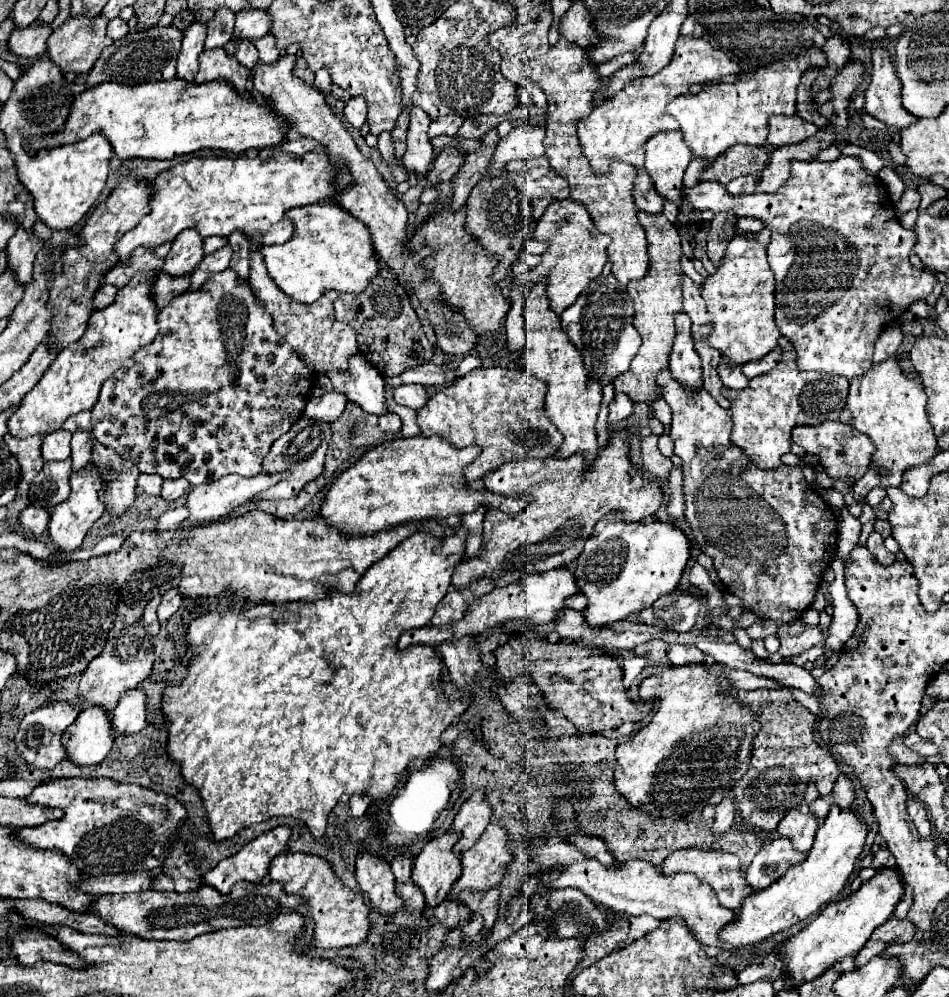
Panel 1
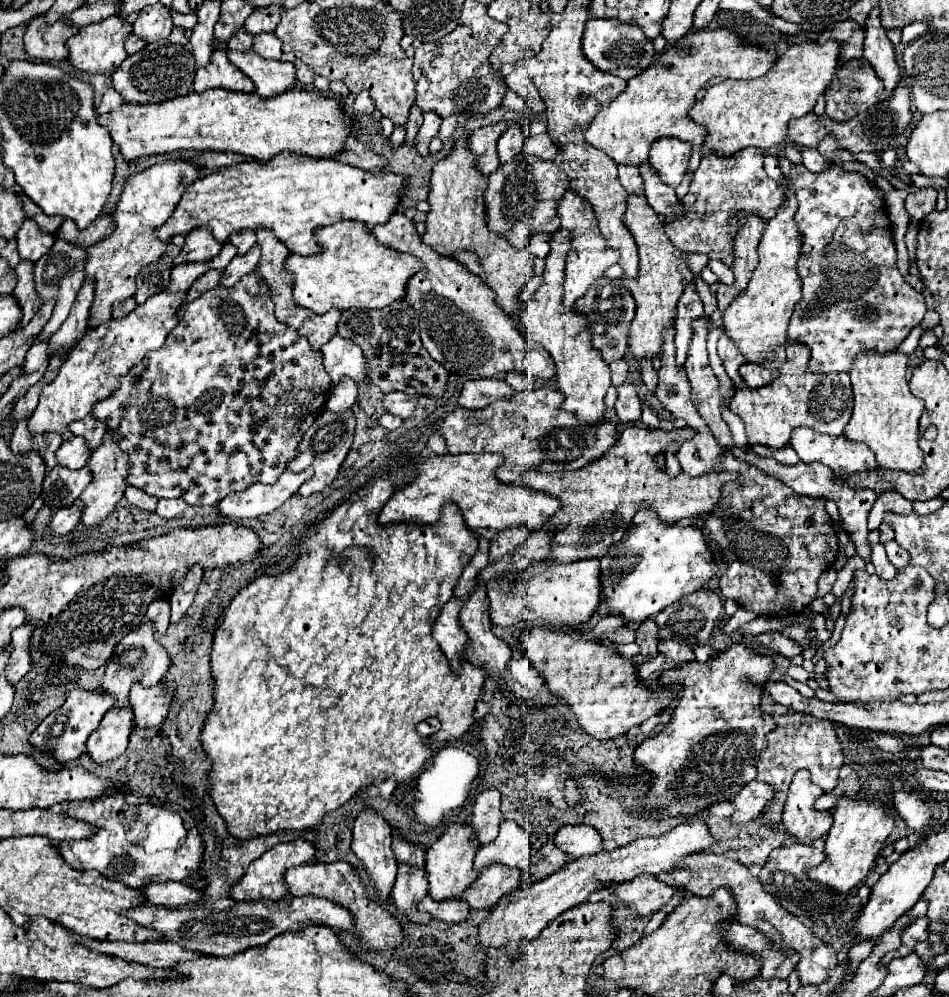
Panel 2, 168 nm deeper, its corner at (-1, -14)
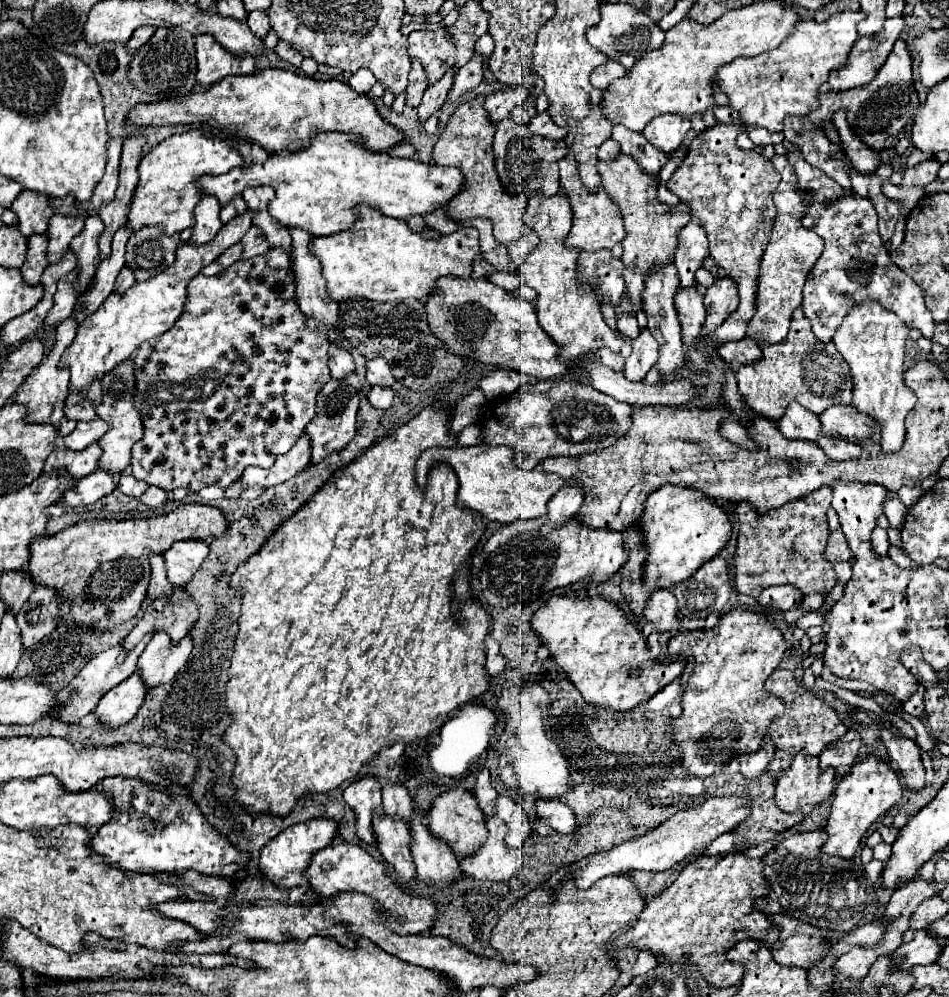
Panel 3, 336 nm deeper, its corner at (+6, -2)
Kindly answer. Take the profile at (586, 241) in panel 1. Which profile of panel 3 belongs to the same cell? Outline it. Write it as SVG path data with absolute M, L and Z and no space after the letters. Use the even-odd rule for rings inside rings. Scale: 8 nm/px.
M572 154L562 158L562 162L558 162L558 164L560 164L560 182L568 194L572 210L574 210L574 224L568 234L566 246L596 252L602 248L612 248L614 244L622 242L622 238L626 234L626 230L622 226L622 214L620 214L618 206L614 206L614 202L610 202L610 196L606 194L606 190L602 190L602 186L598 186L592 192L582 184L582 180L578 176L578 166L576 166L576 160Z

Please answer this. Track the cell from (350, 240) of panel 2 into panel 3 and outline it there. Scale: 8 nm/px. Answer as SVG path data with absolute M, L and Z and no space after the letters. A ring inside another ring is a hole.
M358 206L360 220L344 232L326 238L314 238L312 254L322 262L322 274L332 300L366 298L374 302L392 300L428 300L436 294L436 280L442 276L470 278L474 256L480 254L476 228L460 228L452 234L426 238L412 232L404 220L394 220L374 206Z

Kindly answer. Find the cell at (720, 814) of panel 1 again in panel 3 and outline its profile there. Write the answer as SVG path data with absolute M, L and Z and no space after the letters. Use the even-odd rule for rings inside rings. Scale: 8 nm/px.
M764 742L760 746L760 750L756 750L754 754L748 754L748 756L740 758L740 770L742 770L742 774L746 778L760 776L768 768L772 756L774 756L774 742Z

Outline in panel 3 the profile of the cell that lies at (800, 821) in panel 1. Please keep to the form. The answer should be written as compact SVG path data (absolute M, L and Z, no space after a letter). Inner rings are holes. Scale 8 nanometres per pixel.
M800 752L794 756L788 770L782 772L776 784L776 804L794 812L804 806L816 806L830 798L836 774L834 770L820 770L820 760Z

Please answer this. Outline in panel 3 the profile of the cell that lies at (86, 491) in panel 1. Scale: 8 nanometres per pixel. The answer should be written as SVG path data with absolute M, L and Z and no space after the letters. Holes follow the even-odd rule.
M128 358L122 362L122 366L116 366L102 378L102 402L96 406L98 418L110 422L112 430L108 430L102 440L98 442L102 448L102 458L100 458L100 470L108 472L124 472L130 466L130 448L134 442L138 442L144 436L144 426L142 418L138 414L138 408L134 406L134 358Z

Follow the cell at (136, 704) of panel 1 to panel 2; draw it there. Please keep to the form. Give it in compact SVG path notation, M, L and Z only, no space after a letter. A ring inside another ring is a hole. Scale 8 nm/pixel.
M137 684L129 692L129 708L133 710L133 716L135 716L133 722L137 728L153 728L163 724L169 704L171 704L171 698L161 688L161 684L151 688Z

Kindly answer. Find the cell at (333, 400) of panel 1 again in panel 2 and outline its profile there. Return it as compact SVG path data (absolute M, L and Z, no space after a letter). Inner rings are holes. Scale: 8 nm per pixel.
M343 380L337 388L331 390L327 404L325 404L325 410L329 410L329 412L349 410L357 402L357 396L359 396L359 392L357 392L357 386L353 384L353 380L351 382Z

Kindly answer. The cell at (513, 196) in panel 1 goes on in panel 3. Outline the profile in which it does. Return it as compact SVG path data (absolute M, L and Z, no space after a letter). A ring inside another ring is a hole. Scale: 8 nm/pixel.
M510 116L498 122L496 138L494 138L494 154L496 154L496 170L500 176L502 186L510 194L530 194L530 192L544 192L552 196L558 190L558 160L562 160L568 150L564 140L554 142L530 132L528 126L514 122Z

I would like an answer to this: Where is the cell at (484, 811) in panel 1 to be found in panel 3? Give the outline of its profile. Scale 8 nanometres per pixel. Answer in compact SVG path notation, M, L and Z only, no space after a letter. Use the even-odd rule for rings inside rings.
M482 768L478 772L478 780L476 780L476 786L474 786L474 796L478 798L478 804L480 804L482 812L486 816L492 816L494 814L494 804L496 804L496 798L498 798L498 792L492 788L488 768Z

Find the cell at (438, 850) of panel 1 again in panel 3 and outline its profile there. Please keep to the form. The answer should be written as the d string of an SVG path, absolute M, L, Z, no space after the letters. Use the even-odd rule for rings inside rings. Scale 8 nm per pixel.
M456 788L456 790L442 792L432 802L432 808L428 812L428 820L430 820L428 826L430 826L432 834L438 836L438 838L442 838L442 840L446 840L458 858L474 854L486 842L486 838L488 838L484 814L482 814L482 810L478 806L478 800L468 790Z

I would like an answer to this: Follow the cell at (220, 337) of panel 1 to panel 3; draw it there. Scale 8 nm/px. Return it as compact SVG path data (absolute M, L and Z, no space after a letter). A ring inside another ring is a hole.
M268 250L266 254L250 260L238 260L224 272L216 276L204 276L198 274L190 286L188 286L188 302L184 306L184 312L180 320L164 334L146 340L138 348L136 356L136 396L134 404L140 408L142 422L144 422L144 438L134 444L132 448L132 476L138 480L144 480L152 486L158 486L162 490L176 490L186 488L190 492L198 492L204 486L222 486L228 488L232 482L236 482L242 476L242 470L248 466L260 466L270 468L274 464L274 458L280 454L286 454L294 442L304 432L306 424L316 414L316 396L320 388L330 380L330 368L328 368L328 346L326 334L314 334L306 326L306 316L298 310L298 298L294 292L294 284L290 282L290 256L286 250Z

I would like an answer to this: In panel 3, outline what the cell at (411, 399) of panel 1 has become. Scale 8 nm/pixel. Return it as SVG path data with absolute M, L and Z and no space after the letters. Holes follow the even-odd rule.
M370 358L366 360L366 380L370 386L378 384L378 386L388 386L392 388L396 384L390 366L384 358Z

